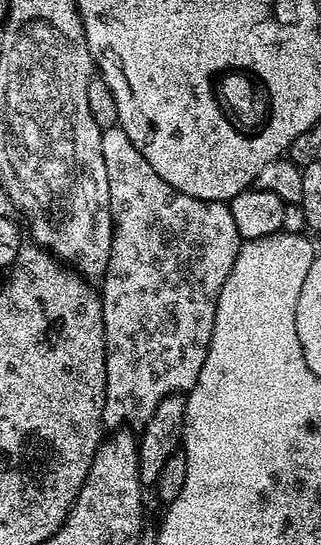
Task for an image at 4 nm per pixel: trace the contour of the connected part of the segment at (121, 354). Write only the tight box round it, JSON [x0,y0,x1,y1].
[99,127,241,431]

